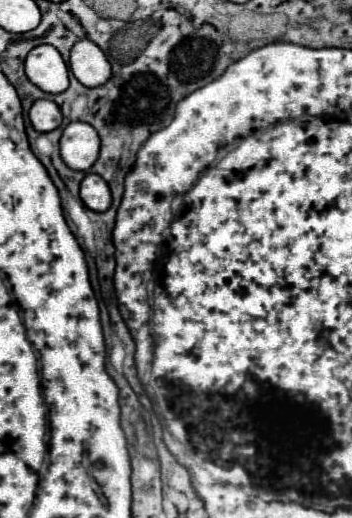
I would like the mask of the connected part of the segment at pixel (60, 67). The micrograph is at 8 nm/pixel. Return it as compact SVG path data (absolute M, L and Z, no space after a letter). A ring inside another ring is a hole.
M37 45L25 59L25 73L33 85L49 95L69 87L69 71L61 53L51 45Z

